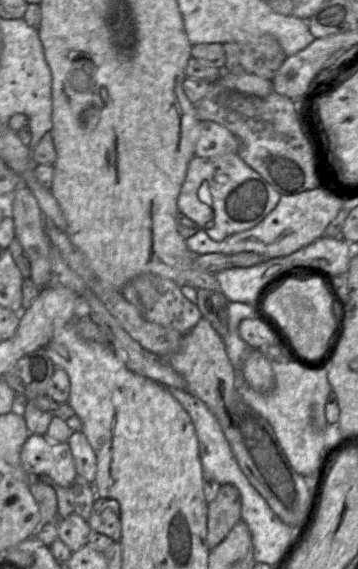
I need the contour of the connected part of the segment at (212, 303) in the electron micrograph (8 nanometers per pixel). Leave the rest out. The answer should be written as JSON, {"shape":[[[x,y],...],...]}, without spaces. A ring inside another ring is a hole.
{"shape":[[[197,289],[196,305],[202,318],[208,320],[220,336],[225,336],[228,330],[228,303],[221,291]]]}

